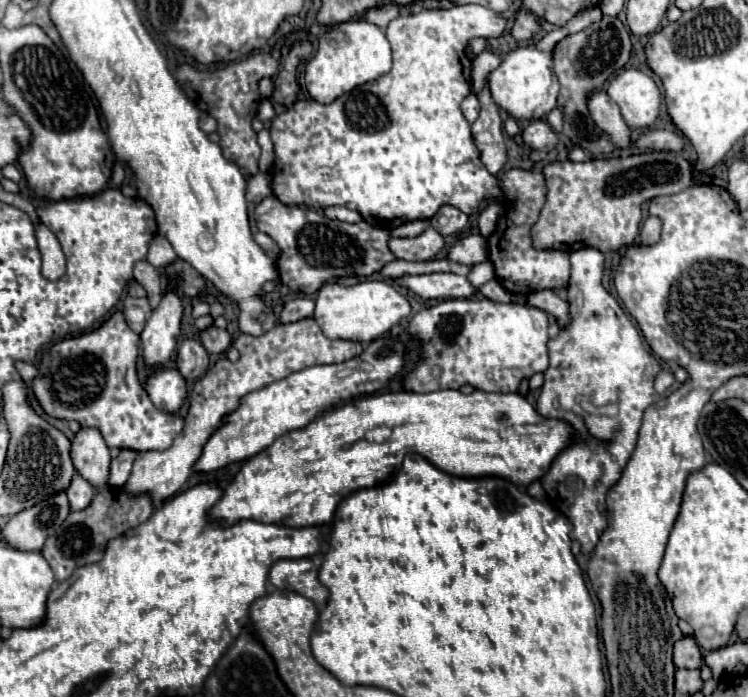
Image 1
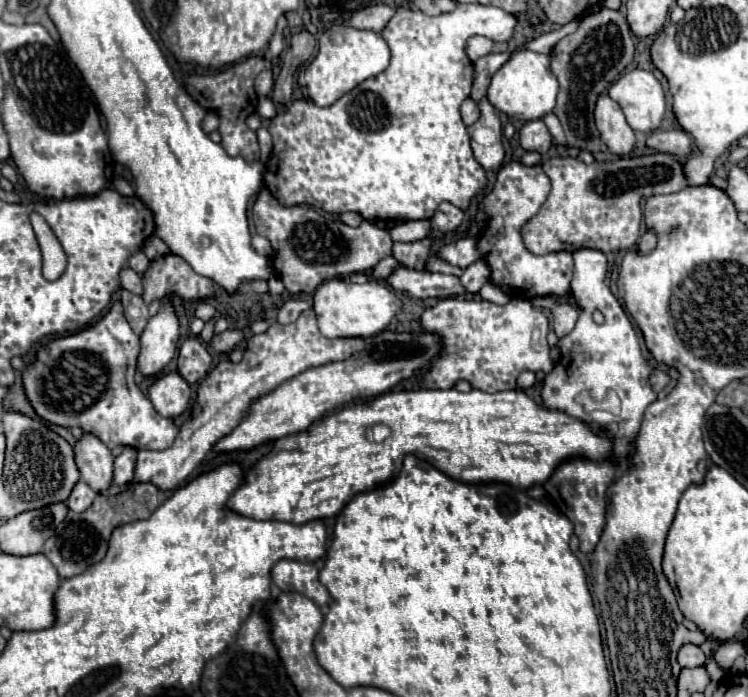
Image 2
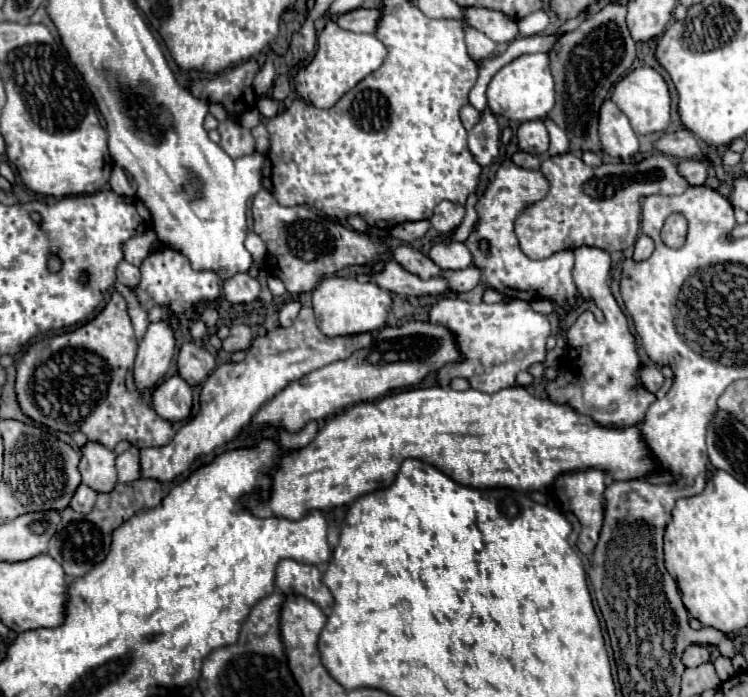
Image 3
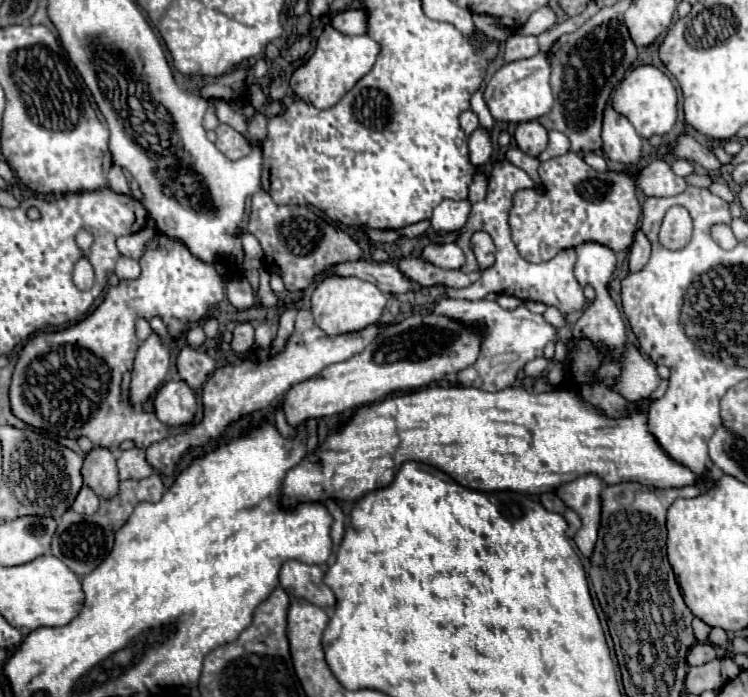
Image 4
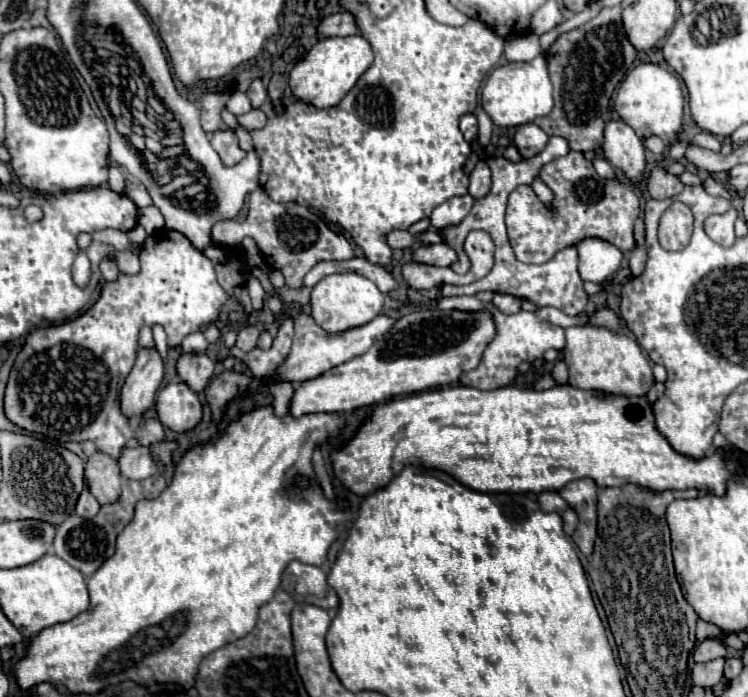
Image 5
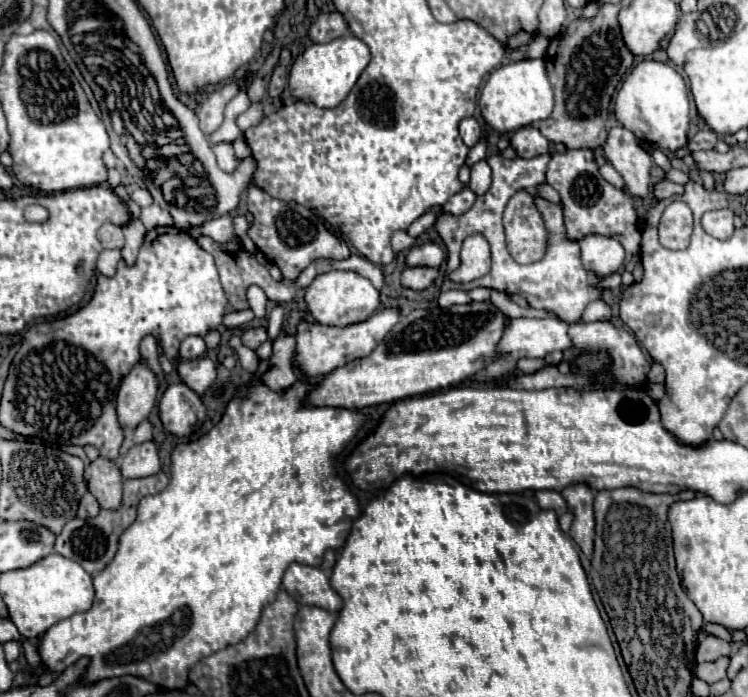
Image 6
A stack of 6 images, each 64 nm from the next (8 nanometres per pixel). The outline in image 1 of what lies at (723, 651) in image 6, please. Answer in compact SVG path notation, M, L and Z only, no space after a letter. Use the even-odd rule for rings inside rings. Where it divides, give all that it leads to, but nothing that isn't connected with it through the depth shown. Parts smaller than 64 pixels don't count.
M684 638L674 646L674 664L676 668L700 668L702 652L694 638Z

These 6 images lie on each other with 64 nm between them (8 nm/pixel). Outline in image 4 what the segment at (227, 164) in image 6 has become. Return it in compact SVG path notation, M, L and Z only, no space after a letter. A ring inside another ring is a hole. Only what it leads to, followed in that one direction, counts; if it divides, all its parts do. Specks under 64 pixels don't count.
M220 124L216 128L216 142L214 144L224 156L228 156L228 160L240 160L252 150L248 146L246 138L242 134L238 134L234 128L226 126L226 124Z

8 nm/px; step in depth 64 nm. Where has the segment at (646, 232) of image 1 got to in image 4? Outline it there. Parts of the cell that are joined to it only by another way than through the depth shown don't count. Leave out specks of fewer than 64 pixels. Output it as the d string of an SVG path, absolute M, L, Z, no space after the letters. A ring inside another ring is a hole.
M636 230L636 236L634 236L634 244L630 248L630 256L628 256L628 262L630 262L630 272L638 272L646 266L650 258L650 242L648 238L644 236L642 230Z

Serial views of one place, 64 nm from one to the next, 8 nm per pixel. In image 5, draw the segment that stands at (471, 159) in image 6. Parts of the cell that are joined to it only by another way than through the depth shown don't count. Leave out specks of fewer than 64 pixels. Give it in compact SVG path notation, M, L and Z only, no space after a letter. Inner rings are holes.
M478 106L476 108L476 118L478 118L478 124L480 124L480 134L478 134L478 144L480 144L480 158L486 156L486 146L490 142L490 136L492 136L492 120L486 116L486 112Z

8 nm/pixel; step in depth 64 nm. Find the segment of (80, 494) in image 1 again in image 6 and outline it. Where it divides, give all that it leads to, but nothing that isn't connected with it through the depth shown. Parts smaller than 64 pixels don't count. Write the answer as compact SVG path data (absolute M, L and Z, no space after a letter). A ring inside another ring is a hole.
M86 492L86 494L84 494L84 498L80 500L80 506L78 506L78 516L80 516L80 518L84 518L84 520L88 520L88 518L96 516L98 512L100 512L100 506L98 506L96 498L94 498L90 492Z

